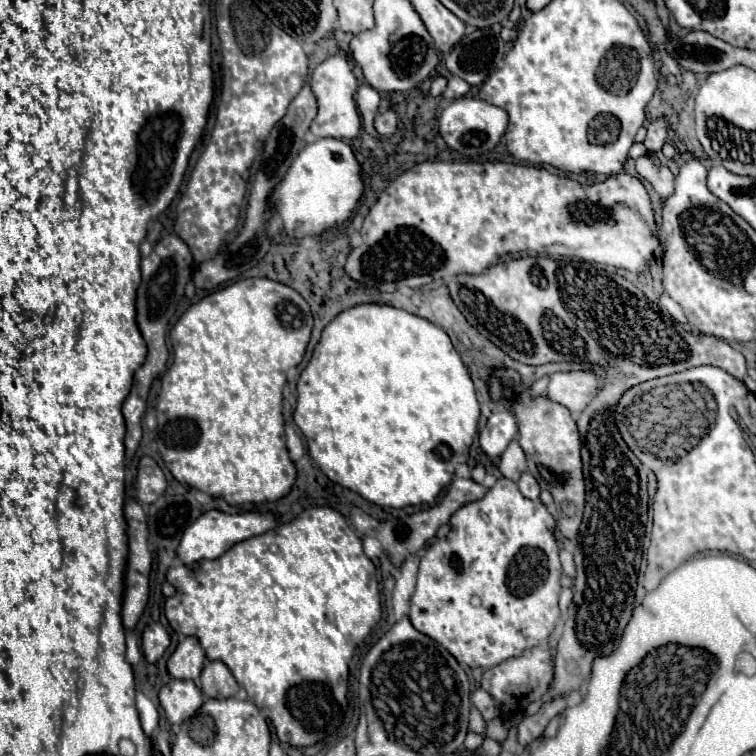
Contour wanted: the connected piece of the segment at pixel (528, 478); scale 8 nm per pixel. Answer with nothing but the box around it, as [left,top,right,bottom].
[518,473,540,501]

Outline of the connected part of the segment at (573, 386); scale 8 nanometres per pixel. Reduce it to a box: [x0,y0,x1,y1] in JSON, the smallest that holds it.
[548,369,598,411]

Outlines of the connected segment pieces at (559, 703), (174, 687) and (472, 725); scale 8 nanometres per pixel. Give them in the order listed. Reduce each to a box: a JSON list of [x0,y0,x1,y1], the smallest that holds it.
[[518,699,566,745],[160,679,202,725],[468,707,486,735]]

